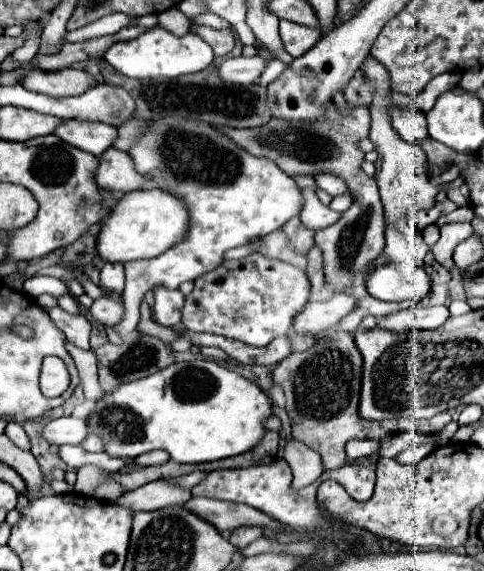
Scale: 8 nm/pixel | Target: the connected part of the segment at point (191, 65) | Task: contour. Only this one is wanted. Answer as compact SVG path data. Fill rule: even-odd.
M154 26L140 34L138 38L112 44L102 58L120 74L128 78L178 78L184 74L194 74L190 70L204 70L214 60L210 44L206 44L198 34L188 32L184 36L174 36L162 26Z

